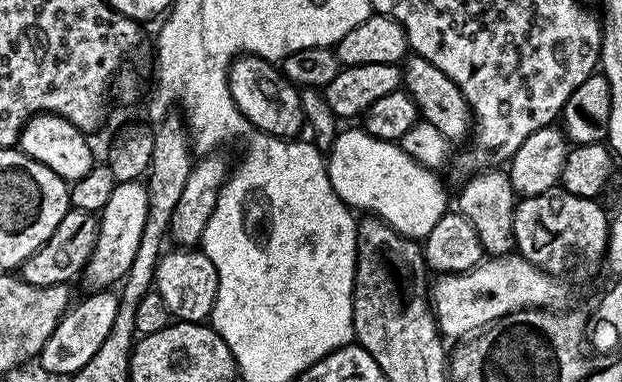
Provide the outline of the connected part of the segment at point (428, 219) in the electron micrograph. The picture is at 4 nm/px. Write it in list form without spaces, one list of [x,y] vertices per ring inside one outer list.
[[[343,128],[334,138],[325,162],[332,187],[342,202],[349,205],[351,210],[363,209],[363,214],[379,217],[381,221],[393,227],[401,237],[424,239],[428,231],[432,231],[432,227],[436,227],[436,223],[440,223],[442,216],[448,212],[446,189],[438,178],[439,174],[407,155],[398,143],[376,139],[368,135],[365,128]]]

